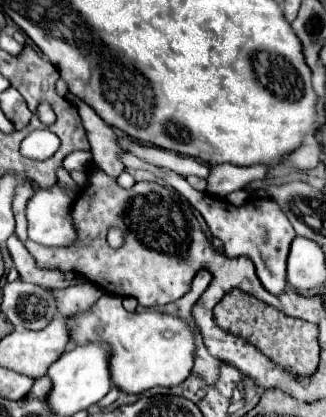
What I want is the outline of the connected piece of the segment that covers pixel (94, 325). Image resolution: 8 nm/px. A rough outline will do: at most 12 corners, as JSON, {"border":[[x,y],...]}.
{"border":[[105,292],[77,344],[111,346],[125,394],[191,374],[193,330],[167,312],[127,312]]}

